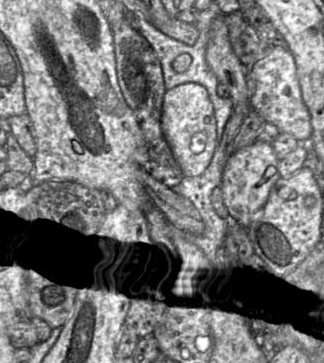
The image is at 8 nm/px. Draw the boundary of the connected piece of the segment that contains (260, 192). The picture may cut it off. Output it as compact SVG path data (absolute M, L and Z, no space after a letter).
M259 140L234 151L227 157L220 188L229 216L238 225L247 229L258 218L259 211L266 204L272 188L280 179L278 163L272 145Z

